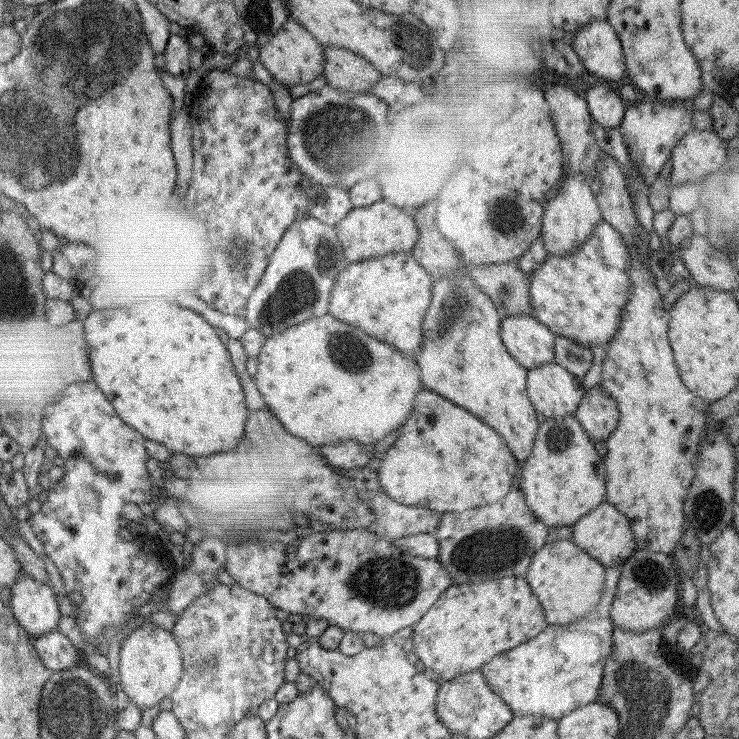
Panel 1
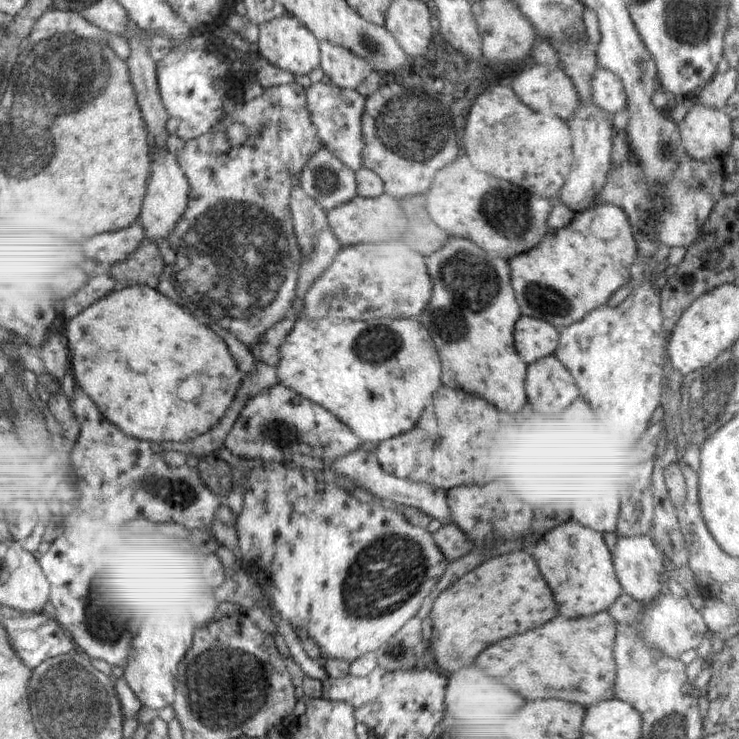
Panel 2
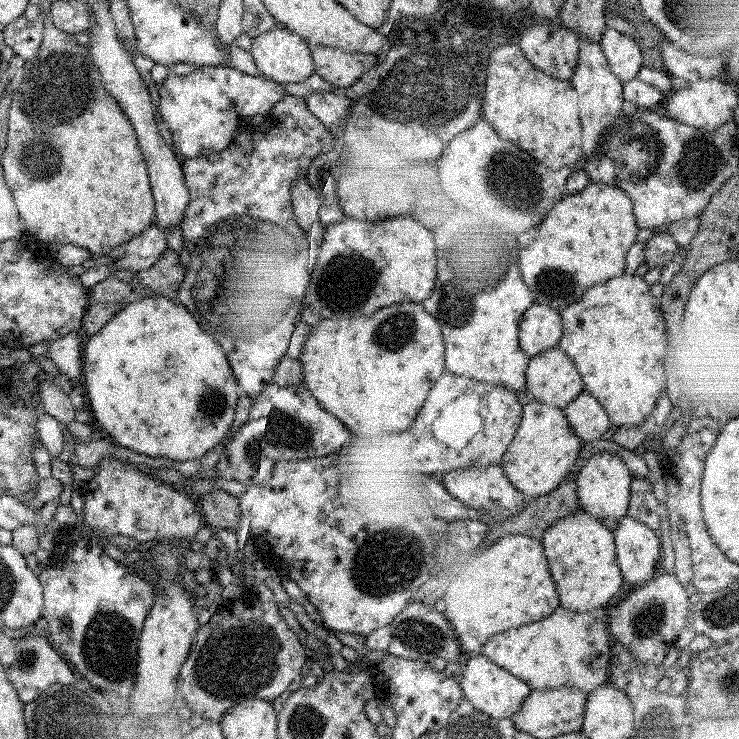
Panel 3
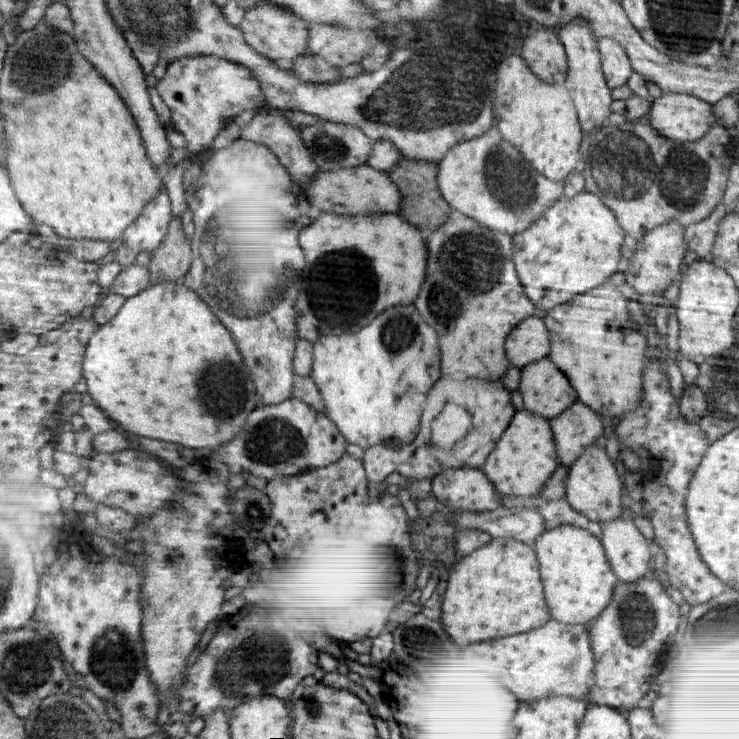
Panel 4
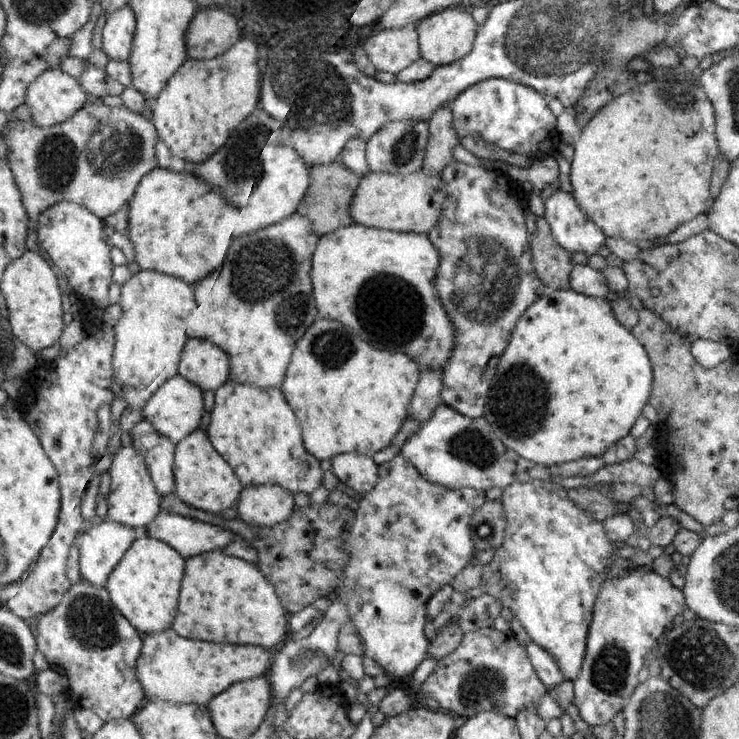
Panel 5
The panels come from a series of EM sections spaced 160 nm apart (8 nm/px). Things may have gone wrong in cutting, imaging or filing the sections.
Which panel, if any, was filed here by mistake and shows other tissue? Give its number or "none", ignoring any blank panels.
none

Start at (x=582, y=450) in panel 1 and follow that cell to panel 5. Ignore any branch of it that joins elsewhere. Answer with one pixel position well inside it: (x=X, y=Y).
(x=204, y=481)

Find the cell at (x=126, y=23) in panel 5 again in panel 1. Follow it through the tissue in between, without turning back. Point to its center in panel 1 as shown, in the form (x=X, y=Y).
(x=604, y=103)

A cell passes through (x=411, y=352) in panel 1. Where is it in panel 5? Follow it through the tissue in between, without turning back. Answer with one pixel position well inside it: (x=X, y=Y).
(x=380, y=283)

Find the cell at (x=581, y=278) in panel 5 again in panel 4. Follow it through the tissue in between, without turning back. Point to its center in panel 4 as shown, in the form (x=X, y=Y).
(x=132, y=280)

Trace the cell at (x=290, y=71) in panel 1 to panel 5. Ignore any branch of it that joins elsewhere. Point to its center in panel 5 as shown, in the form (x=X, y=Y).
(x=445, y=37)

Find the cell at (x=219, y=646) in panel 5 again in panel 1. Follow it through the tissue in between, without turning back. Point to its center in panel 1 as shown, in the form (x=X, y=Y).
(x=559, y=670)

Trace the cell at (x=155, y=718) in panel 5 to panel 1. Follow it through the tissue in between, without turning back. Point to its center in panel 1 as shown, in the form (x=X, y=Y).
(x=527, y=737)

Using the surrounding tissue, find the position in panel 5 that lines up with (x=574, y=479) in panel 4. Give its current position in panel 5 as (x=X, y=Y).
(x=151, y=495)

